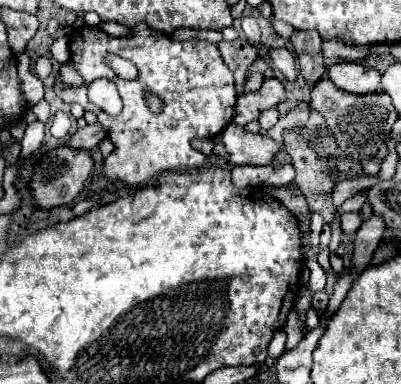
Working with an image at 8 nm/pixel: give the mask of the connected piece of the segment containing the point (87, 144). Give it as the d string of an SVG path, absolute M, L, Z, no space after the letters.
M86 125L84 129L78 129L70 139L68 139L68 147L78 147L78 149L92 149L98 145L100 139L106 137L106 129L102 129L102 125Z

